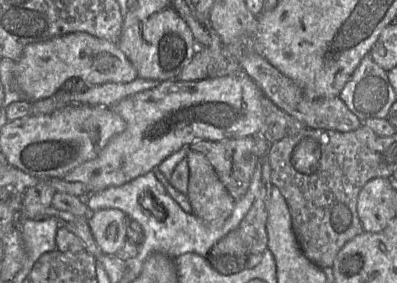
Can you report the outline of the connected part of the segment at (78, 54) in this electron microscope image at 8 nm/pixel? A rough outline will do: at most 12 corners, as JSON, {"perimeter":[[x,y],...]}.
{"perimeter":[[74,32],[24,47],[16,84],[28,101],[73,77],[138,77],[116,42]]}

